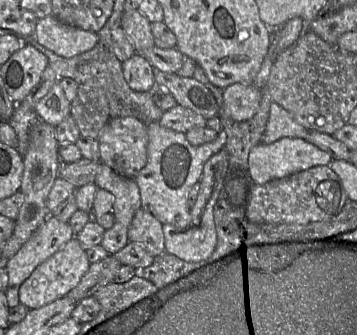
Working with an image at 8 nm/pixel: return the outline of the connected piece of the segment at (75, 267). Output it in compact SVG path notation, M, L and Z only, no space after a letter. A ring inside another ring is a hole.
M73 237L59 251L40 264L19 288L19 301L29 309L40 308L66 296L88 271L90 262L77 238Z

